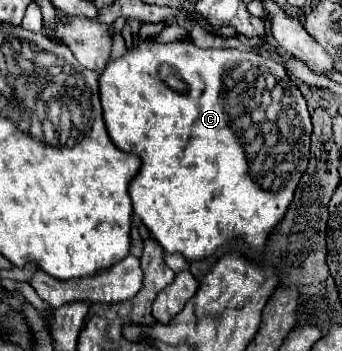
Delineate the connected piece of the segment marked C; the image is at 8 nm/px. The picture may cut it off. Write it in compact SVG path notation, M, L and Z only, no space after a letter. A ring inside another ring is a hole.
M144 41L138 47L134 47L132 51L128 51L124 57L110 61L106 65L104 73L100 75L100 101L102 101L104 123L106 123L110 139L122 151L138 153L142 157L142 169L138 171L138 175L130 183L130 197L132 197L134 213L142 219L142 223L148 227L148 231L154 235L154 239L164 247L164 251L180 253L186 257L186 261L196 261L196 259L206 259L206 257L214 255L220 247L224 247L232 239L242 239L248 247L262 251L266 247L268 237L274 231L276 223L284 217L288 205L292 203L294 191L296 191L300 177L302 177L304 169L308 167L308 159L310 159L312 121L310 121L310 113L306 107L306 99L302 97L298 87L294 89L294 85L292 85L292 91L288 89L288 85L292 81L290 81L290 75L284 71L282 81L276 81L276 85L272 87L272 105L266 109L266 119L270 123L264 125L268 129L266 131L262 129L262 123L266 121L264 111L262 111L262 93L266 89L266 85L264 85L266 65L268 65L268 61L264 61L256 53L242 53L242 51L234 51L234 49L200 49L194 43L184 43L184 41L174 41L174 43L166 43L166 45ZM270 141L272 141L272 153L284 153L282 155L284 159L280 159L280 157L276 159L280 163L276 163L274 157L268 157Z

